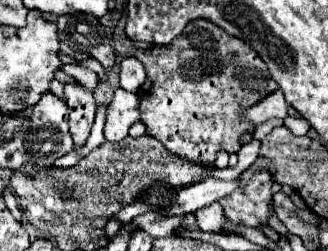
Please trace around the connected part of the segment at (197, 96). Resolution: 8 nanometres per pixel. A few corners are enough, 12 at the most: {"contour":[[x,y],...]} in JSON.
{"contour":[[207,19],[139,49],[141,123],[215,167],[277,89],[245,41]]}

